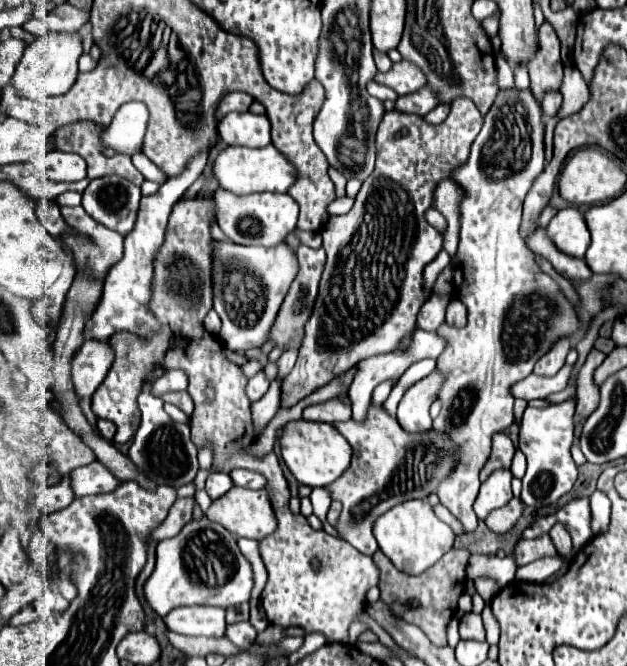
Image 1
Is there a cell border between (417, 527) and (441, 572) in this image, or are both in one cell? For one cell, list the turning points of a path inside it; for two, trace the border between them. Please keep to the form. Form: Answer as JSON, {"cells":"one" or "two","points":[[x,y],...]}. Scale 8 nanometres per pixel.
{"cells":"two","points":[[379,550],[383,551],[383,554],[402,573],[419,575],[425,573],[425,570],[428,570],[431,566],[434,566],[456,545]]}

